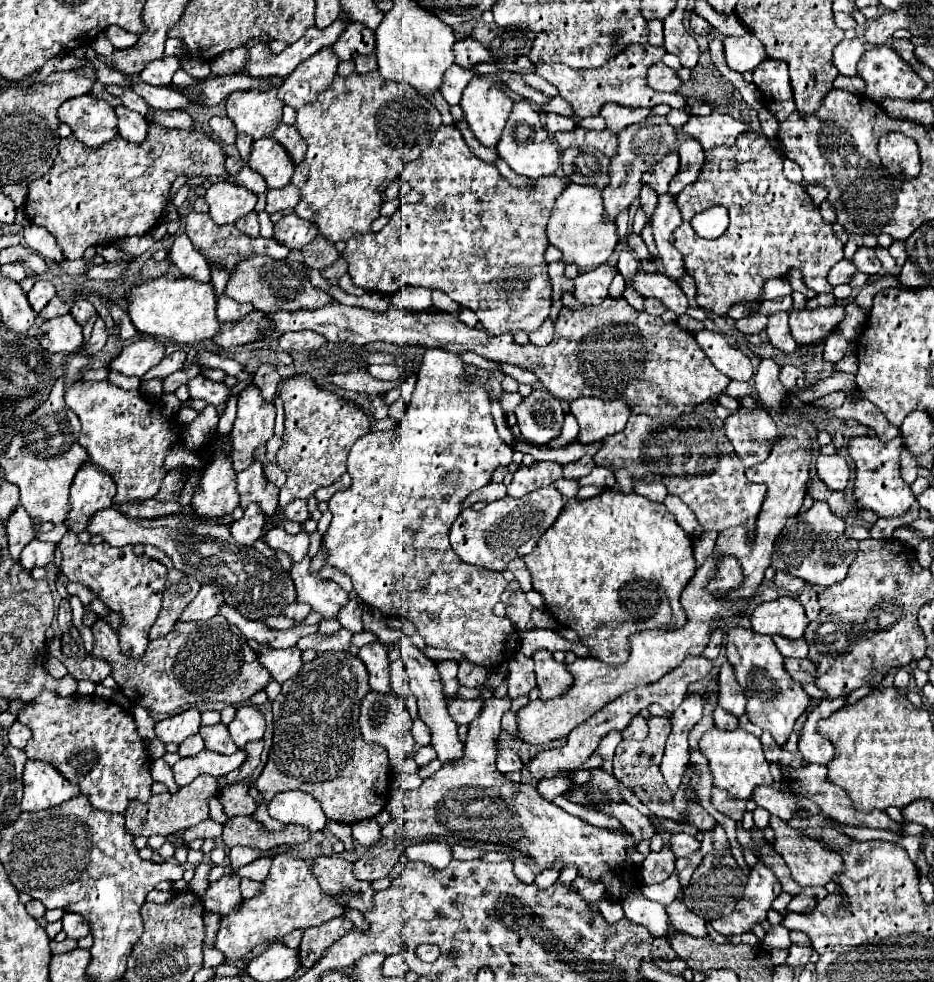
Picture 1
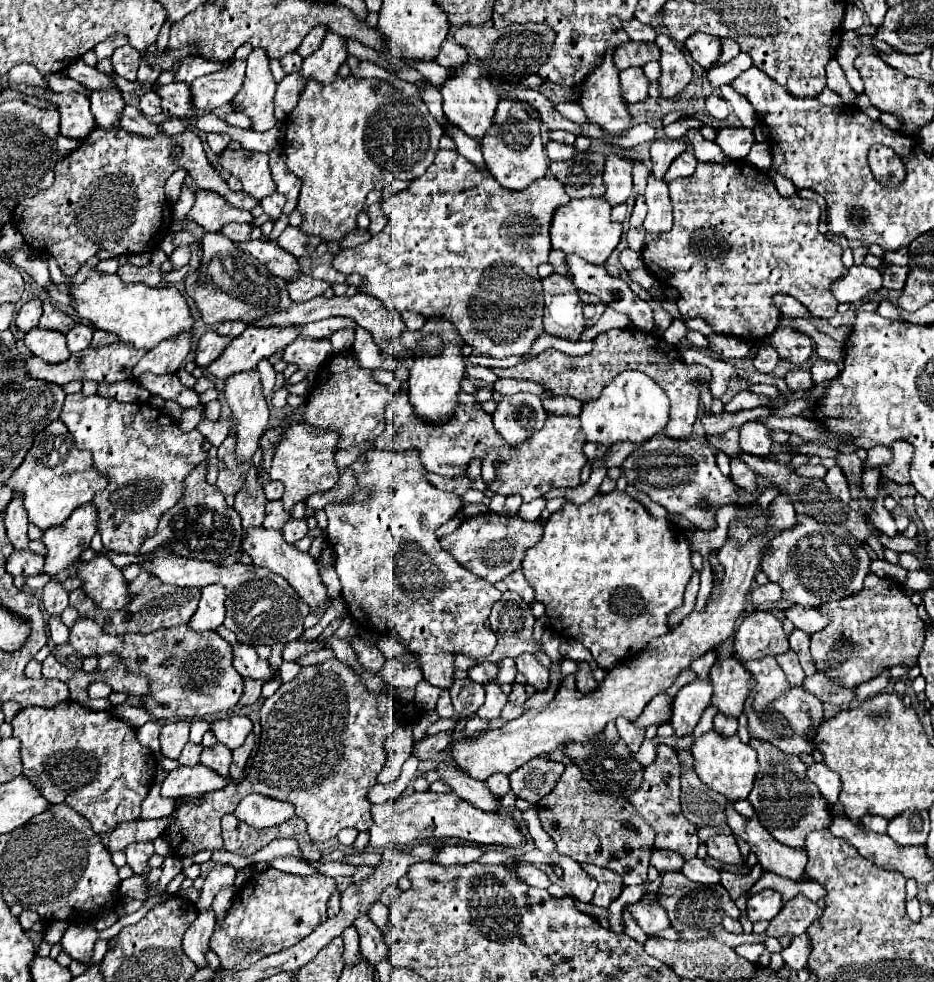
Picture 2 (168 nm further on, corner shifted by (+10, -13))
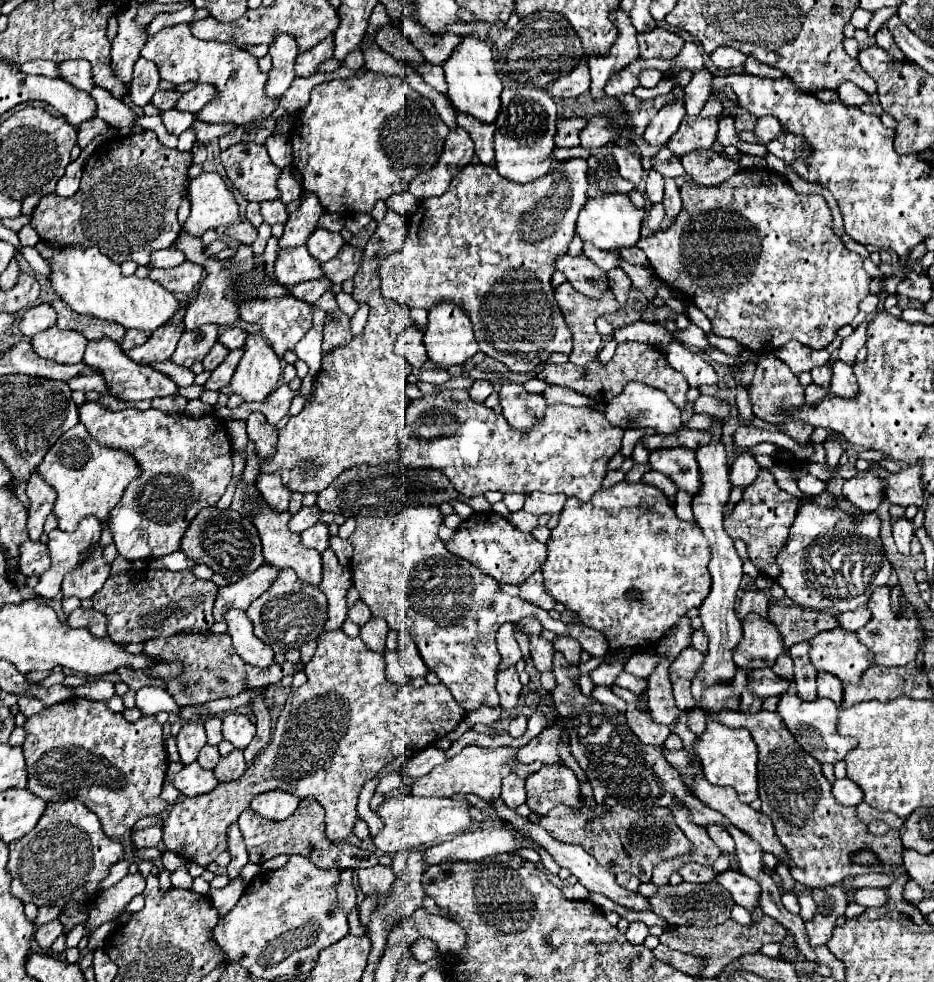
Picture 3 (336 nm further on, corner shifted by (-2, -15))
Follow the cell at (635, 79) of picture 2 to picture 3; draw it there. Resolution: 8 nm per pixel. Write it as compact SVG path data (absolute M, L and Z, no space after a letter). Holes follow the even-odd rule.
M635 60L633 64L629 64L625 70L621 70L617 76L613 76L609 80L609 84L605 86L607 96L623 96L623 94L631 94L637 86L639 86L639 72L645 68L655 68L651 62L661 62L661 60Z

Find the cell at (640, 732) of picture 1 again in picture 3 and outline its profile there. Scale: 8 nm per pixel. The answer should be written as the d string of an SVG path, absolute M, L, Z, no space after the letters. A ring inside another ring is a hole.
M611 686L611 690L621 696L627 702L627 726L633 730L633 734L647 746L663 746L665 738L669 736L669 728L665 728L665 724L657 724L653 722L649 712L643 712L637 708L637 700L629 690L623 690L619 686Z

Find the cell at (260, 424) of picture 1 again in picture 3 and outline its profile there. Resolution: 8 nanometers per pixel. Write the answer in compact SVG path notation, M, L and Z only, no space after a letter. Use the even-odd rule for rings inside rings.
M249 336L245 354L231 378L231 388L245 402L263 402L279 386L281 362L271 344L261 336Z

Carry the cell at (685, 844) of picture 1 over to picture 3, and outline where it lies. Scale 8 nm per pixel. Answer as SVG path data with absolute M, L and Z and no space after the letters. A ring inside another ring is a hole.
M725 870L715 876L715 882L719 882L731 896L735 898L735 904L745 906L747 910L753 910L759 904L759 884L747 876L743 876L737 870Z

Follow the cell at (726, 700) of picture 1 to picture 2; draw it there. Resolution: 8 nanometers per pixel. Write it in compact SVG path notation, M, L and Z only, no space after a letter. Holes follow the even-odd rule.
M733 658L717 660L711 668L713 682L713 704L725 716L739 716L743 712L743 704L753 690L753 676L749 670Z

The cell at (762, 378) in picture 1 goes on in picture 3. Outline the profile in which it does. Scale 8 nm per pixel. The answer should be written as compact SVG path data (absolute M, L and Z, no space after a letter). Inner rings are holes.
M743 452L743 454L741 454L739 458L735 458L735 462L731 464L729 482L731 482L733 486L749 486L749 484L757 478L759 470L761 470L761 466L757 464L757 460L755 460L751 454Z

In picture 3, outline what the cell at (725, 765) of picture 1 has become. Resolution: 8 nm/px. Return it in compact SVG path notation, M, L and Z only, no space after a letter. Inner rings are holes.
M707 722L705 732L695 744L695 752L701 758L705 778L715 786L729 786L739 794L739 800L751 804L757 800L757 746L745 728L727 728L719 722Z

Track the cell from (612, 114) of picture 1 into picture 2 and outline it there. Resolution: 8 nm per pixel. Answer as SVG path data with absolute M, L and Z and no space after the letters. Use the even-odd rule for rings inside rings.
M615 46L605 52L603 62L579 84L579 104L591 122L599 124L609 134L621 134L631 128L631 116L627 102L617 90L619 72L613 64L613 52Z

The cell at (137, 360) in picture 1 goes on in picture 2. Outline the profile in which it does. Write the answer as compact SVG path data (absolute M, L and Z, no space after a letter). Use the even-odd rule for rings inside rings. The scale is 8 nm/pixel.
M183 332L157 344L133 368L133 378L141 376L141 372L153 372L153 374L177 372L191 350L191 338L193 338L193 332Z

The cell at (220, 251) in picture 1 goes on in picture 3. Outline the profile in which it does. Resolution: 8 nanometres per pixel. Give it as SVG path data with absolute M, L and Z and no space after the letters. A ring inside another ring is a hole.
M305 246L297 248L283 248L277 252L277 260L273 264L277 280L281 280L283 286L293 286L299 282L321 278L323 272L319 268L321 264L309 256Z

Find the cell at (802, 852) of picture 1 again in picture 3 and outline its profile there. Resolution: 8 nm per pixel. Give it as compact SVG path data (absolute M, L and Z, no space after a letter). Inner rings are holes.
M665 750L665 758L667 758L669 764L673 764L673 766L681 772L681 778L685 780L685 784L693 790L693 794L695 794L703 804L707 804L707 806L713 808L713 810L719 810L719 812L721 812L723 816L727 816L739 830L743 830L745 834L749 834L749 836L763 848L763 852L771 852L777 860L781 860L781 852L785 852L785 848L781 848L781 842L777 840L777 836L775 836L775 832L773 832L773 824L771 824L769 816L765 816L763 812L755 812L755 810L751 810L747 804L743 804L743 802L737 798L737 792L733 792L733 788L721 788L721 786L709 784L709 782L705 780L705 776L699 772L699 768L695 768L695 766L689 764L687 754L685 754L683 750L679 750L679 752L669 752L669 750Z

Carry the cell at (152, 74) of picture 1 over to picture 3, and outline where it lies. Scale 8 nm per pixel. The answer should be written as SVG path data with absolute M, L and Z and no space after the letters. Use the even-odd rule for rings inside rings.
M175 108L169 110L169 112L161 112L159 116L161 116L167 132L175 134L175 136L181 134L183 130L187 130L193 124L193 120L195 120L195 116L191 112L177 112Z

